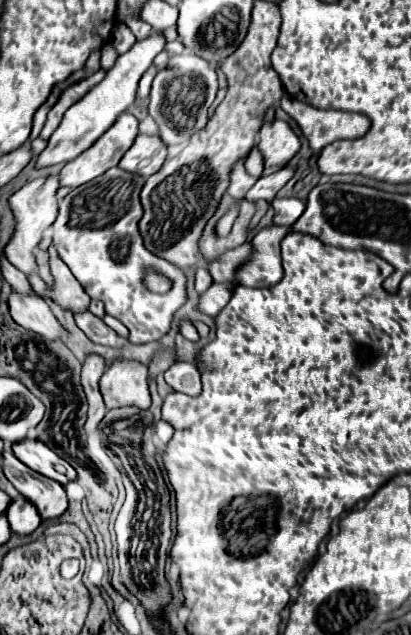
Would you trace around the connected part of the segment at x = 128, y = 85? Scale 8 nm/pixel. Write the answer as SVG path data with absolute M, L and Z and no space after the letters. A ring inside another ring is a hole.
M152 32L146 40L140 40L132 46L132 50L128 50L126 54L118 56L116 64L112 70L106 72L104 80L100 84L96 84L82 100L78 100L72 108L68 108L68 112L64 114L64 120L60 122L60 128L50 136L48 146L38 154L36 158L36 168L48 168L54 164L66 164L70 160L74 160L78 154L82 154L84 150L88 150L112 124L114 120L128 108L134 104L136 100L136 88L138 88L138 80L142 78L142 74L152 66L152 60L158 52L164 50L164 38L160 32Z

